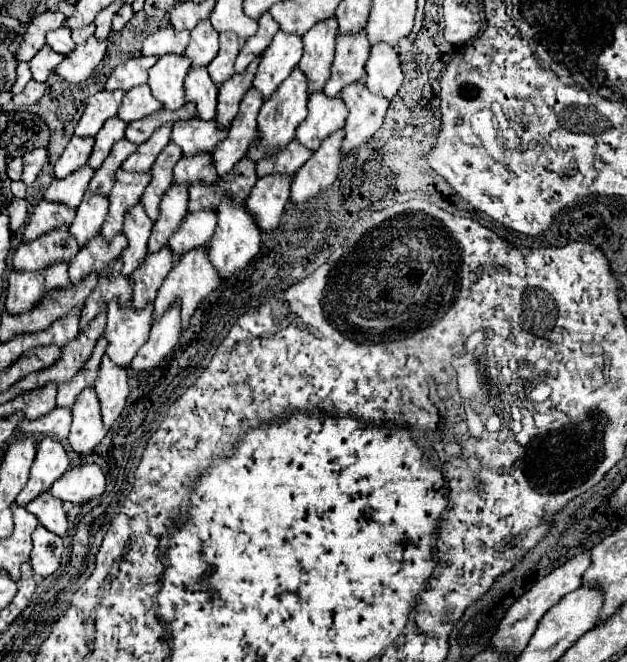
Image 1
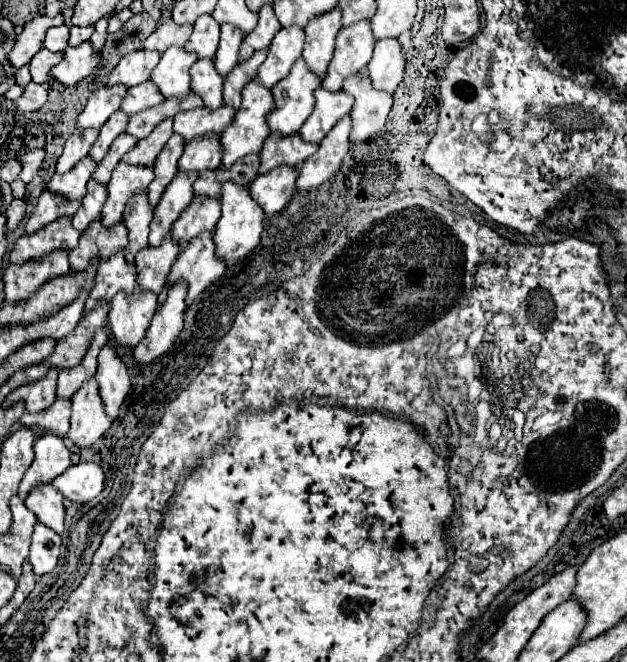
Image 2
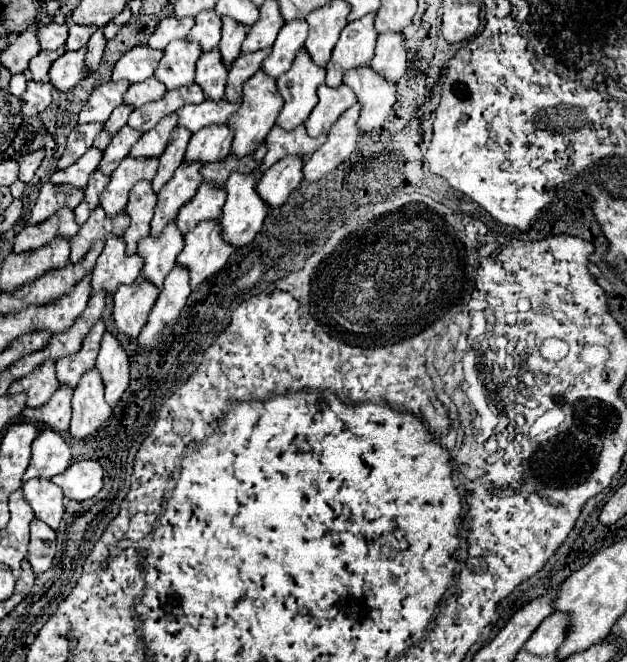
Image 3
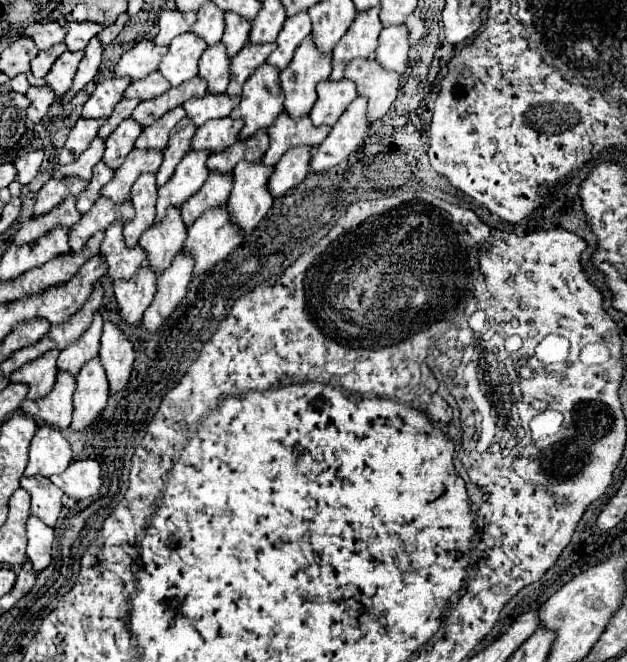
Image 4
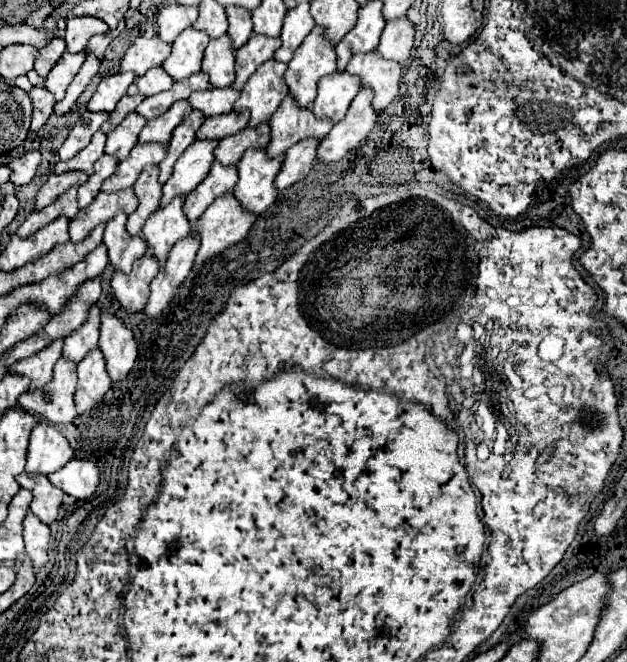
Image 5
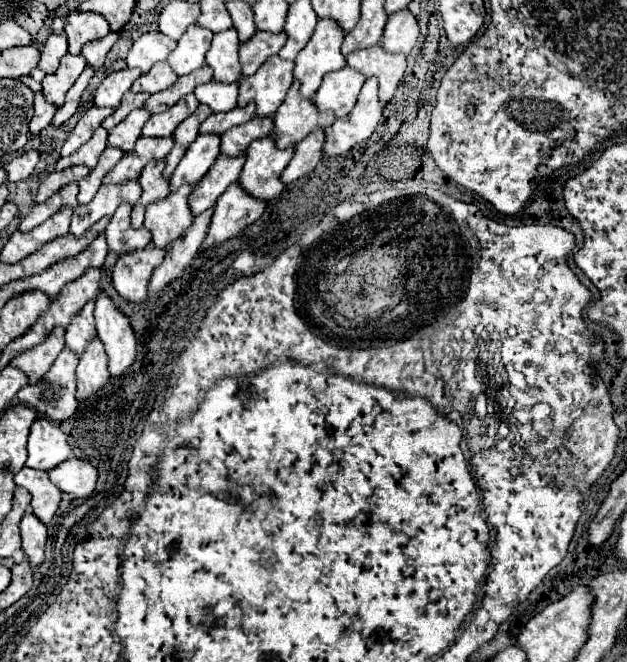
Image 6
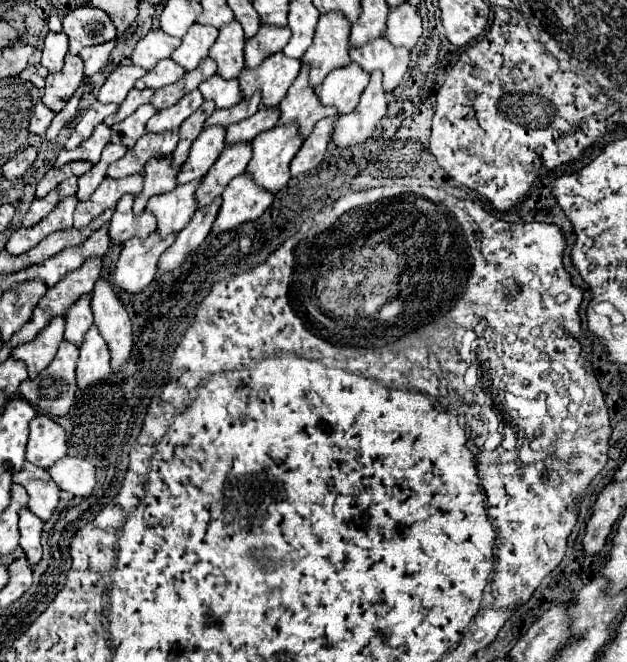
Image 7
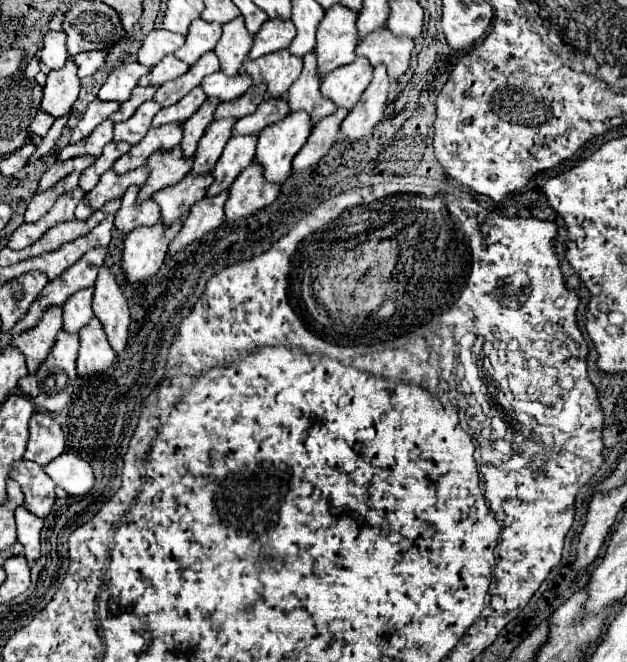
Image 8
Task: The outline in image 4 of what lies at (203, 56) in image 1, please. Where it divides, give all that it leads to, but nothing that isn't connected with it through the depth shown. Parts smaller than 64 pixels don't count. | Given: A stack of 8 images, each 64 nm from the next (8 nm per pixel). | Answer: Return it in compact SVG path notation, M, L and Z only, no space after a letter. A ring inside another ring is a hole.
M206 2L198 10L198 20L190 28L190 32L204 38L204 42L208 46L218 44L222 38L222 32L224 32L224 12L216 4Z

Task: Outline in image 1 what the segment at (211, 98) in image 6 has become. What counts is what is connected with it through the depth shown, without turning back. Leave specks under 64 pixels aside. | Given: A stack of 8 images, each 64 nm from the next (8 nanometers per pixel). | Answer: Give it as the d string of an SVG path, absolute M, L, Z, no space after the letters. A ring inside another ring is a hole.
M192 118L192 122L178 122L172 128L170 142L182 148L184 156L198 156L210 154L224 138L224 130L216 130L216 120L204 122Z

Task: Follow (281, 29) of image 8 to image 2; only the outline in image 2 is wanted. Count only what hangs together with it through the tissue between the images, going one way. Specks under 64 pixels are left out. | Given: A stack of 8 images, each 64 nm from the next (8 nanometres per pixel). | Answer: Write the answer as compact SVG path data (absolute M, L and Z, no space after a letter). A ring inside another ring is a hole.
M258 50L252 60L234 66L234 70L232 70L232 72L228 74L228 78L224 80L224 88L222 88L224 106L230 106L230 108L234 108L234 110L240 108L242 88L256 78L256 70L258 70L258 66L264 62L266 54L268 54L266 50Z

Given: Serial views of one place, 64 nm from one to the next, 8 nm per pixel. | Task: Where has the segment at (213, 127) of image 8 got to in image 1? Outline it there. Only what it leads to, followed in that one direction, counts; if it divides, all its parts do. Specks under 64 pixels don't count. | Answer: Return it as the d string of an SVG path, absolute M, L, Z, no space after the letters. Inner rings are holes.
M170 186L168 194L164 194L160 204L160 218L154 222L152 236L148 240L148 254L156 254L162 246L166 246L168 238L178 230L186 216L188 204L188 190L176 190Z

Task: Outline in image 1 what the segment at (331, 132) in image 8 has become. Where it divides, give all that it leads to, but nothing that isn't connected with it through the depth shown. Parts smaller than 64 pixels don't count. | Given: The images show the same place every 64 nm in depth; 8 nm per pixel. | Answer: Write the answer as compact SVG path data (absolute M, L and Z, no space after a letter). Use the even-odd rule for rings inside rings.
M258 178L246 208L252 214L258 230L272 232L280 224L280 216L288 202L288 188L292 178Z

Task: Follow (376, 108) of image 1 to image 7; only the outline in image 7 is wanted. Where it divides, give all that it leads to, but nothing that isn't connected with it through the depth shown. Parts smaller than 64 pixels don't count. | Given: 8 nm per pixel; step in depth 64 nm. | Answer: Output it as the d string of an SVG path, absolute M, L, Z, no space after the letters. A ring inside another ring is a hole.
M384 38L372 40L368 46L350 50L352 62L356 62L364 72L372 74L374 70L382 72L384 92L392 92L408 70L408 50L394 48L384 42Z

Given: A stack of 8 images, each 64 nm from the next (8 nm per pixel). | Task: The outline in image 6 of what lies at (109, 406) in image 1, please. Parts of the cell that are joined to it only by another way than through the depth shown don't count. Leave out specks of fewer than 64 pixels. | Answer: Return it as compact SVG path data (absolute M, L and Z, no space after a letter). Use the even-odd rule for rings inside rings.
M100 290L96 298L96 330L108 356L108 370L118 378L136 358L136 338L128 318L116 310L112 300Z

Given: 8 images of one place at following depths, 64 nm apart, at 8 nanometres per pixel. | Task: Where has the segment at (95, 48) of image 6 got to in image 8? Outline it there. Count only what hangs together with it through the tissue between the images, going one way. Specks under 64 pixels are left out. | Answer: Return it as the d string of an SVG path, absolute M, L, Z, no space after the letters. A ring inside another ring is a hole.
M92 50L92 52L76 54L72 60L78 64L80 78L86 78L86 76L92 76L104 64L106 56L108 56L106 50Z

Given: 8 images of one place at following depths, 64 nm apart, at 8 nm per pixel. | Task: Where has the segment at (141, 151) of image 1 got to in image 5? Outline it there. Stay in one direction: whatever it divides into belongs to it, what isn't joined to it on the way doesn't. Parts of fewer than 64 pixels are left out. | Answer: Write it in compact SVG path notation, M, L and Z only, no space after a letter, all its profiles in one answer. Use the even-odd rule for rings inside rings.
M176 102L164 116L154 118L152 122L146 122L146 126L140 132L138 142L148 144L148 142L158 142L158 144L168 144L172 130L192 112L188 102Z

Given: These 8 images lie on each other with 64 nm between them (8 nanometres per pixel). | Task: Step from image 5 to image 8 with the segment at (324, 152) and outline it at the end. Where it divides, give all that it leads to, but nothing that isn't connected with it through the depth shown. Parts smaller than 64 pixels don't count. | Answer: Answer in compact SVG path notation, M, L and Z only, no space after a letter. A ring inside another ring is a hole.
M376 66L370 86L364 90L360 102L350 110L350 114L340 124L340 134L344 136L344 140L354 142L372 134L374 126L384 116L388 88L390 80L384 66Z

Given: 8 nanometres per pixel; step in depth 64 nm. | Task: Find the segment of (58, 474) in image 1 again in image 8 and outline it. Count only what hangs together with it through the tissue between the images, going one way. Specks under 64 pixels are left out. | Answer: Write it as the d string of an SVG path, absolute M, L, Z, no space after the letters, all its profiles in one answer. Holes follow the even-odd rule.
M34 412L30 418L30 440L24 452L26 460L40 466L50 464L54 458L64 454L66 436L58 422L48 412Z

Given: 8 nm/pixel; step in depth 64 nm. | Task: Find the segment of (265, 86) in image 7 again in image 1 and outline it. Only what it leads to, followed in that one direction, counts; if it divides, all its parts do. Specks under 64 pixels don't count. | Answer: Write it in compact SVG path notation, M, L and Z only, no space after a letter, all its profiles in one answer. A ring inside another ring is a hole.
M248 90L248 94L240 102L240 112L232 120L232 126L228 128L226 138L222 140L220 146L216 146L212 154L212 164L222 178L232 170L232 166L246 156L248 142L252 142L252 134L256 132L256 116L262 106L260 94L256 90Z

